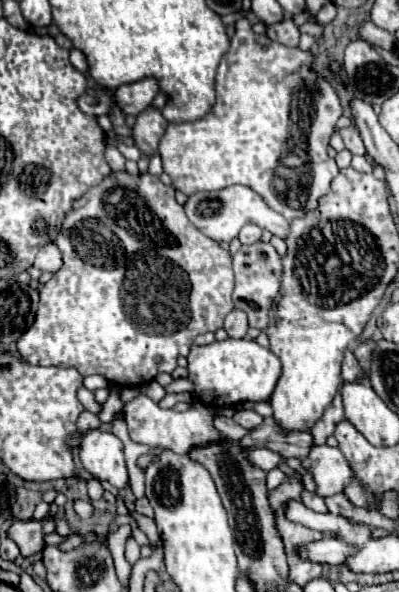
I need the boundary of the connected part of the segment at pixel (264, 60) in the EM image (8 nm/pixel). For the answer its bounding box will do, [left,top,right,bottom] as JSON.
[159,20,343,220]

